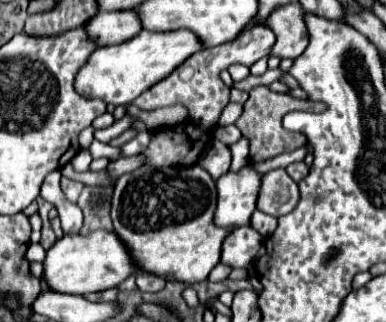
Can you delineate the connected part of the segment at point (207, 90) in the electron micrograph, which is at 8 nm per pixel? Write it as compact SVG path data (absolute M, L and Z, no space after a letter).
M259 24L259 26L243 28L243 32L239 32L239 36L233 38L229 44L225 42L221 46L205 48L189 56L187 62L177 66L167 78L163 78L161 82L145 90L139 98L135 98L133 104L141 110L155 110L171 104L183 104L189 110L189 118L181 126L173 130L163 130L151 140L149 148L145 150L147 164L149 166L193 166L209 142L207 130L217 124L223 106L227 106L229 102L229 88L219 78L221 70L229 68L231 64L245 64L245 66L255 64L257 60L269 56L273 42L275 42L275 34L267 26Z

